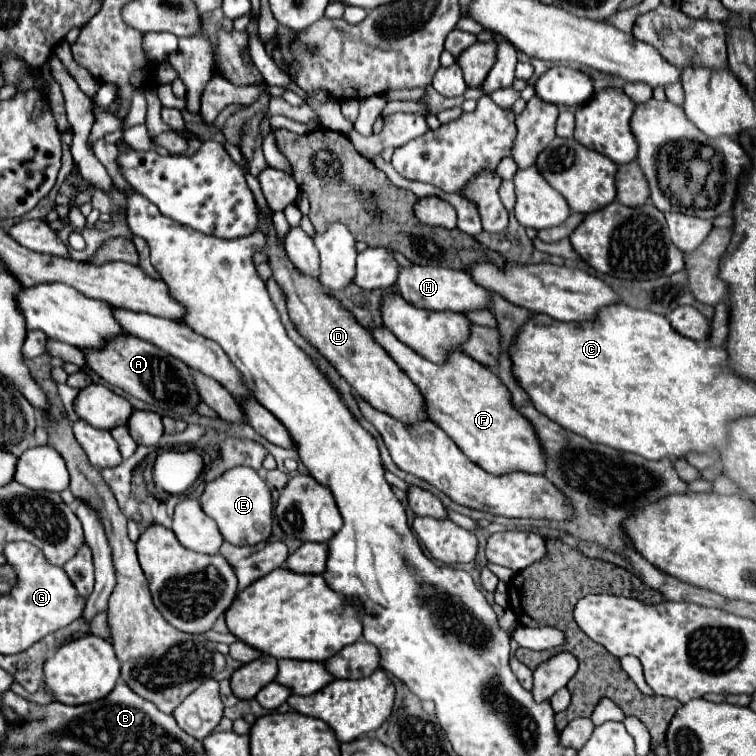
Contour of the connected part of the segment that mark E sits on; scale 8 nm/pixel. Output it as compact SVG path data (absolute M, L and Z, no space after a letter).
M231 468L217 480L209 482L201 496L201 508L209 518L217 522L223 538L235 546L255 546L257 542L267 540L271 536L271 488L253 468Z

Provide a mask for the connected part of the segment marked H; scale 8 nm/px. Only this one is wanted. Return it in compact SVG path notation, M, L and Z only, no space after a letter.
M399 266L397 288L401 296L425 310L453 310L453 312L467 312L467 310L483 310L489 306L489 292L473 282L473 278L465 270L451 270L439 266Z

